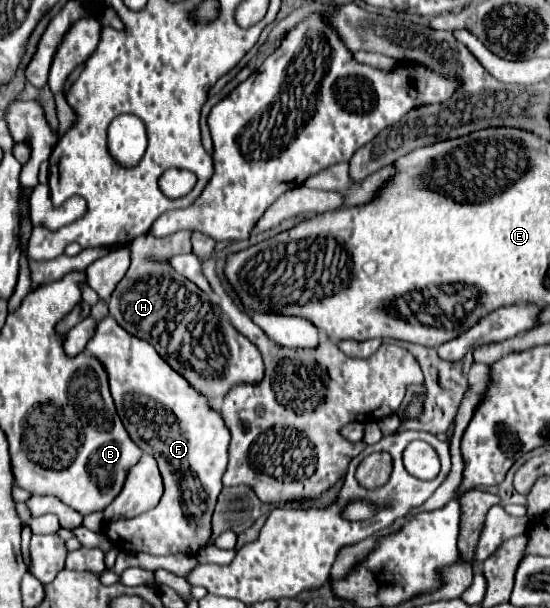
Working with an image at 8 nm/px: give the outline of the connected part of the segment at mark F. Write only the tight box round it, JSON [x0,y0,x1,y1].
[84,317,228,555]

